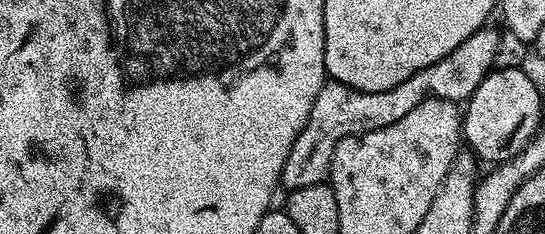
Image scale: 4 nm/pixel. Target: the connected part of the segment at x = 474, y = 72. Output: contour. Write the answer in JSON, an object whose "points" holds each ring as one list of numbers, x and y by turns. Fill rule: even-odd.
{"points":[[484,26,465,38,457,50,445,54,433,66,425,66,425,70,417,70,401,86,393,86,393,90,380,92,362,92,353,90,341,82,328,79,321,86,321,94,317,94,317,102,313,102,313,110,309,114,307,124,297,134,293,146,289,150,289,158,285,158,281,184,290,190,301,186,317,186,324,183,331,175,333,150,337,150,337,142,346,136,360,136,373,130,381,130,385,126,393,126,413,106,425,102,429,97,445,98,456,102,466,102,481,86,481,82,496,67,495,56,498,53,501,32,498,27]]}

